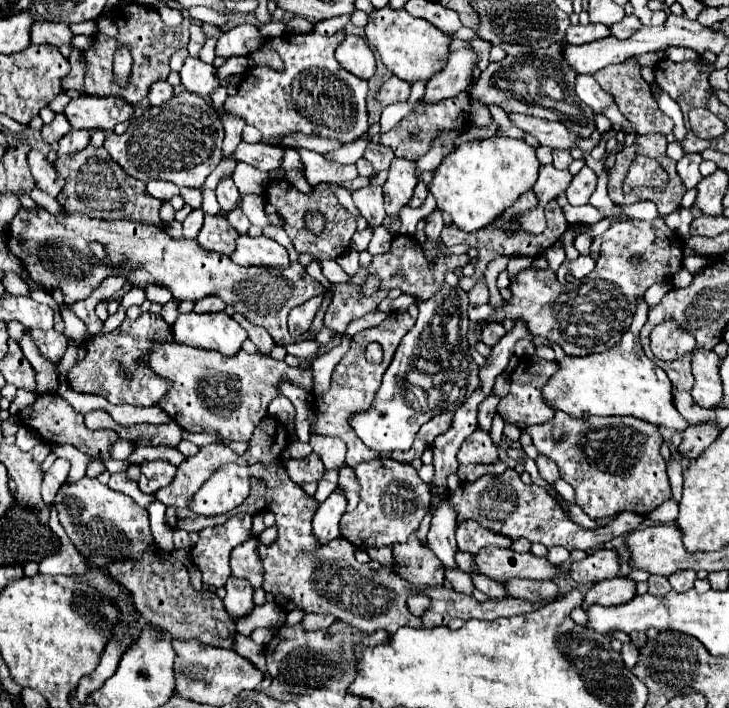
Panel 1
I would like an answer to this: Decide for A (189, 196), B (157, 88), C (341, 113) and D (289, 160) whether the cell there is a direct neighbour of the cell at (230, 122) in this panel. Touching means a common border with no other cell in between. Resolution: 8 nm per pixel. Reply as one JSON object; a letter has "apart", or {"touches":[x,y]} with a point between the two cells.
{"A":"apart","B":"apart","C":{"touches":[236,113]},"D":"apart"}

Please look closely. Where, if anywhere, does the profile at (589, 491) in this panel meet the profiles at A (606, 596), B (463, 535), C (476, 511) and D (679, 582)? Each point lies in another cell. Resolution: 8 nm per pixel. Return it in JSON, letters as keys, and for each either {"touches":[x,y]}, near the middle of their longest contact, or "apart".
{"A":"apart","B":"apart","C":{"touches":[624,512]},"D":"apart"}

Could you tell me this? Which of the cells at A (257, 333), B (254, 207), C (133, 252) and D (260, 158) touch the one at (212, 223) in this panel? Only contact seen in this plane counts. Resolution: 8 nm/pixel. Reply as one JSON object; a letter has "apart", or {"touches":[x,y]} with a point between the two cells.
{"A":"apart","B":"apart","C":{"touches":[210,250]},"D":"apart"}

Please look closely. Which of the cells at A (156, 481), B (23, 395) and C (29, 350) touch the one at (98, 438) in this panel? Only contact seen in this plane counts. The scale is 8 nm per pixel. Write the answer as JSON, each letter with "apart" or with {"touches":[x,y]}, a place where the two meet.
{"A":"apart","B":{"touches":[27,407]},"C":{"touches":[47,393]}}

